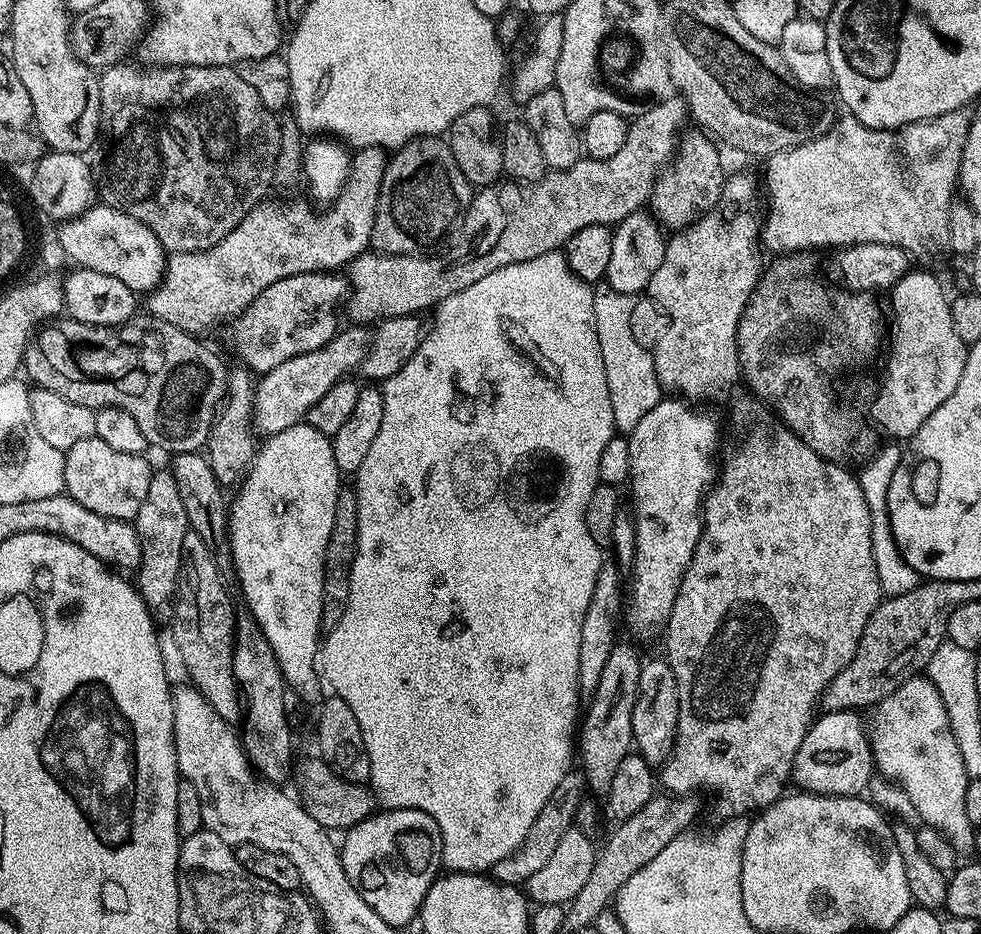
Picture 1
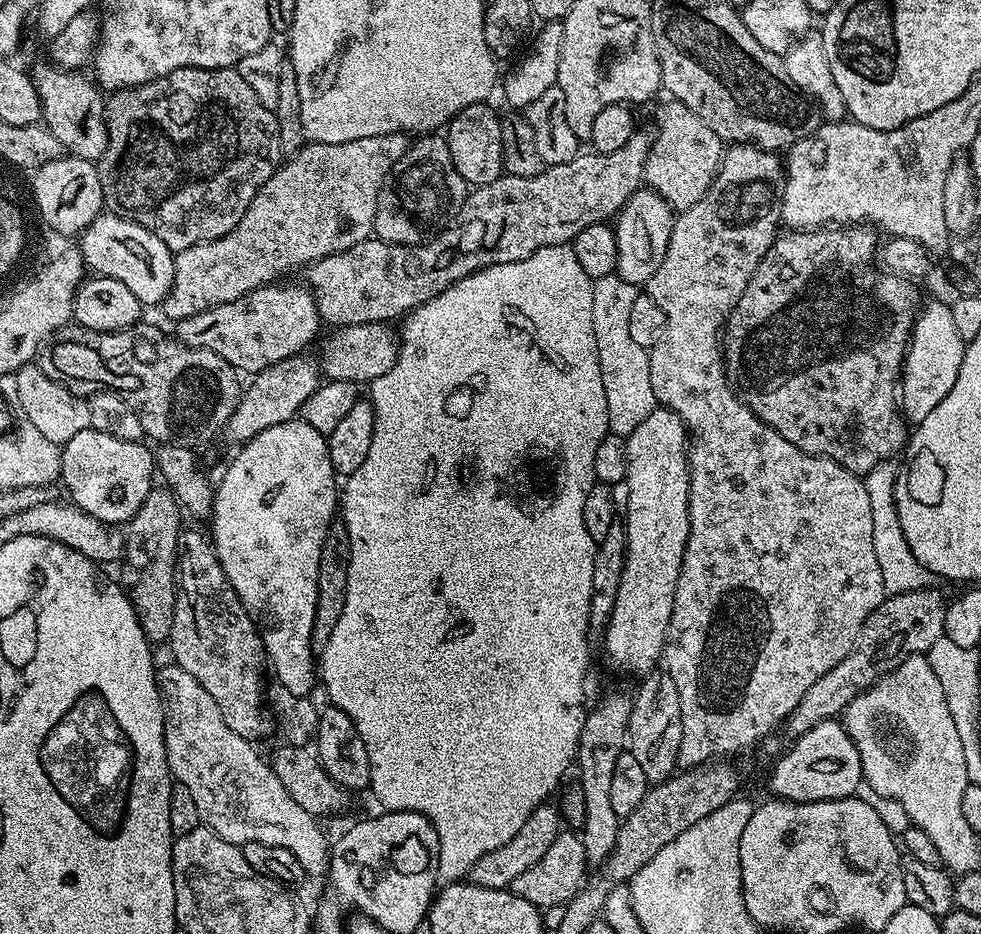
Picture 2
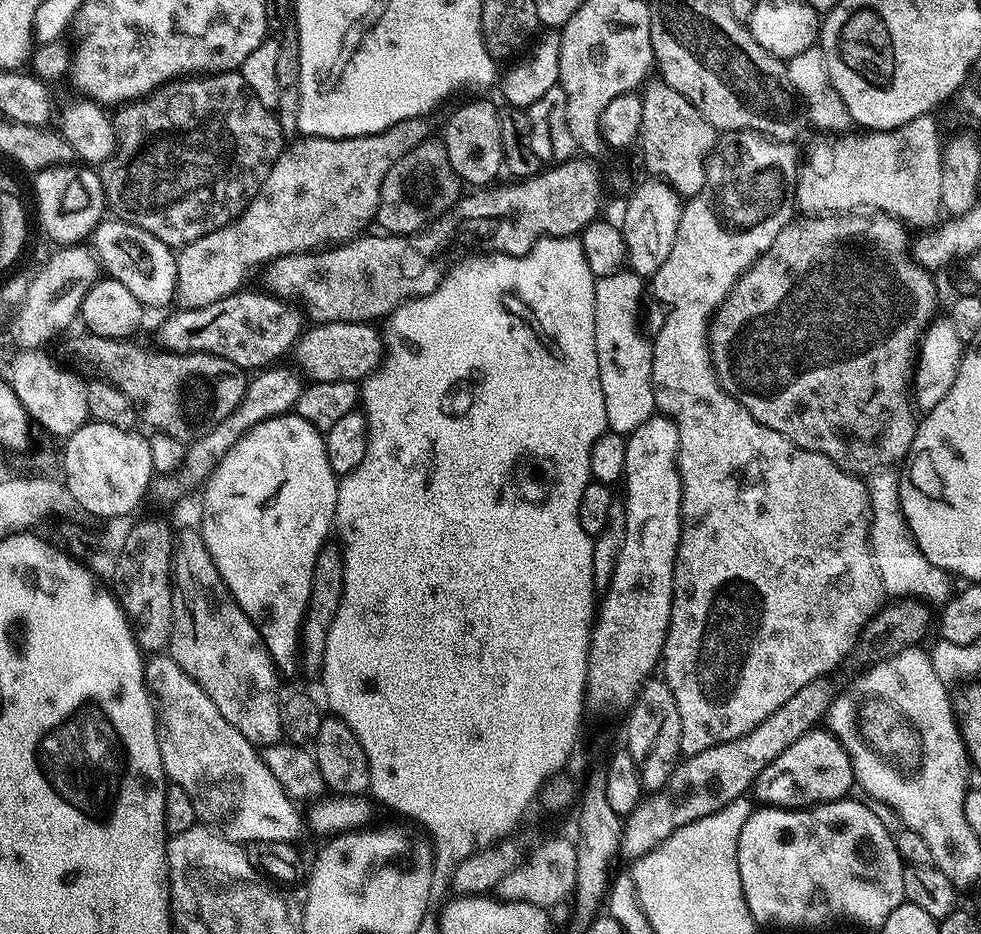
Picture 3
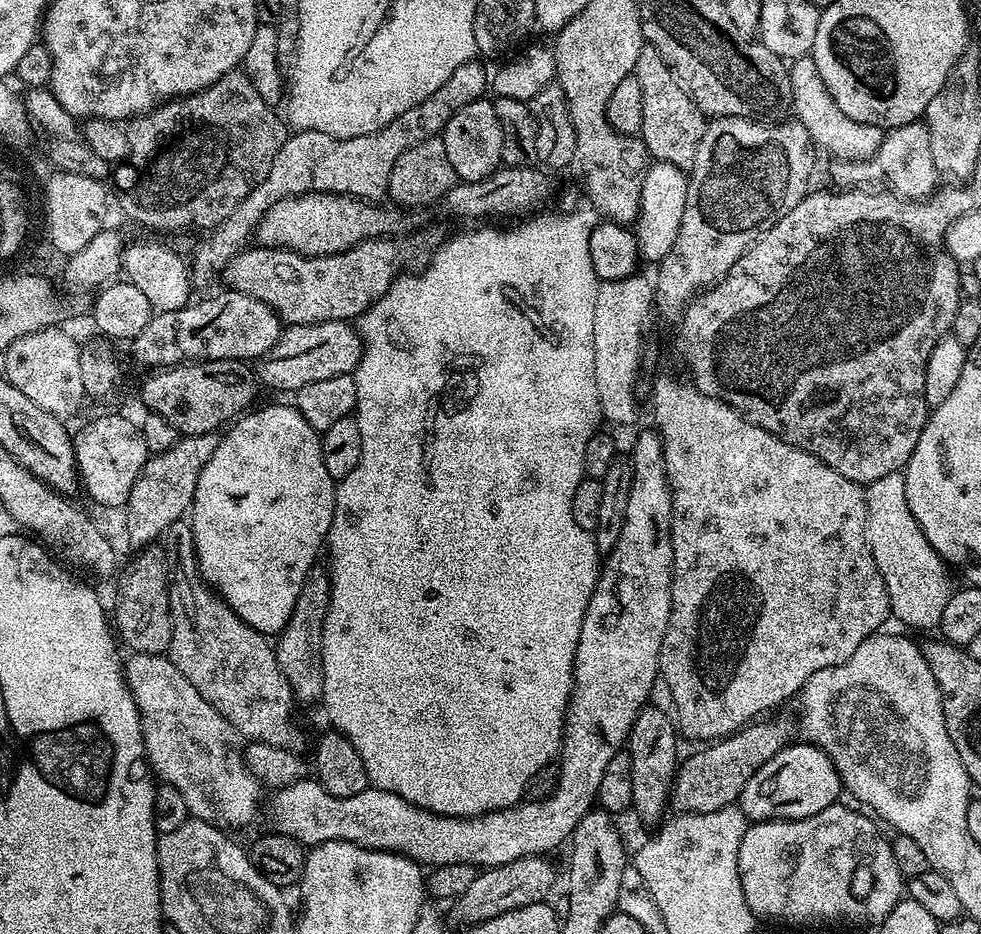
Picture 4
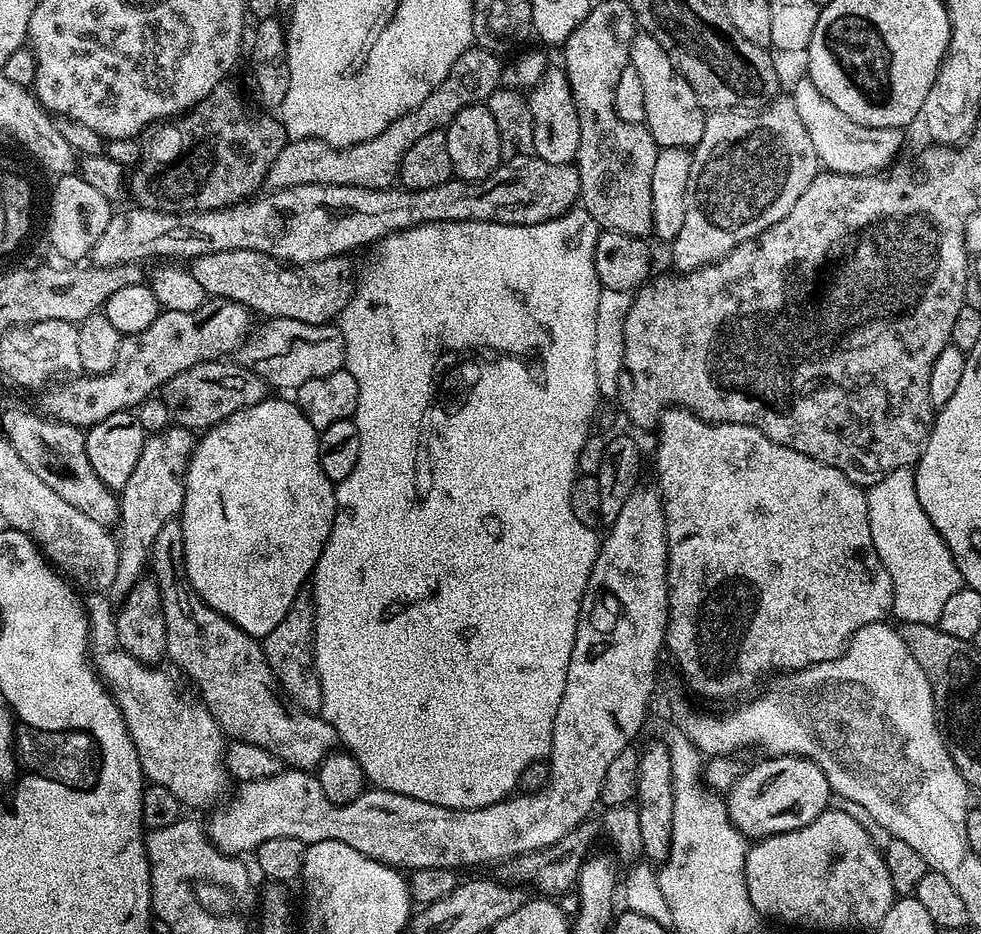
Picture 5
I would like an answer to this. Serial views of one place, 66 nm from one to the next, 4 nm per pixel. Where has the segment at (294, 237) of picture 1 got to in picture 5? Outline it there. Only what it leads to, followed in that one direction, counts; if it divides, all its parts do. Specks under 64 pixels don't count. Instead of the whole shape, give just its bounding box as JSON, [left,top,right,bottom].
[266,46,502,190]

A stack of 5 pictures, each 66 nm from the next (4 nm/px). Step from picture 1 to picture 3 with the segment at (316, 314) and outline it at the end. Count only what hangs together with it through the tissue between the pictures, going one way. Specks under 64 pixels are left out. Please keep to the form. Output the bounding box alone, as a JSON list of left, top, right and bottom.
[156,290,302,370]

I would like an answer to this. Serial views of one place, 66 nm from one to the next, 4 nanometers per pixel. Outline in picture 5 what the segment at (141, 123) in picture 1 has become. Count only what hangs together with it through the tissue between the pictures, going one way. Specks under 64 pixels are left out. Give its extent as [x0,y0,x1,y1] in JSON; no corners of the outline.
[132,80,290,212]

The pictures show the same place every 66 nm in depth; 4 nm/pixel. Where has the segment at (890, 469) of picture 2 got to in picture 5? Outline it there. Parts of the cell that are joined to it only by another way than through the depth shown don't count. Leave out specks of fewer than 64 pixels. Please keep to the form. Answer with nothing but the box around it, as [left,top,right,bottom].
[866,468,965,625]

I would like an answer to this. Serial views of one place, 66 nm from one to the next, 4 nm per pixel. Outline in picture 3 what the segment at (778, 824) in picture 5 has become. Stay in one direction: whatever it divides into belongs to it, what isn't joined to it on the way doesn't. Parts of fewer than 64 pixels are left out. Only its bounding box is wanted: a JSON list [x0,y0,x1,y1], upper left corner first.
[754,731,854,810]

